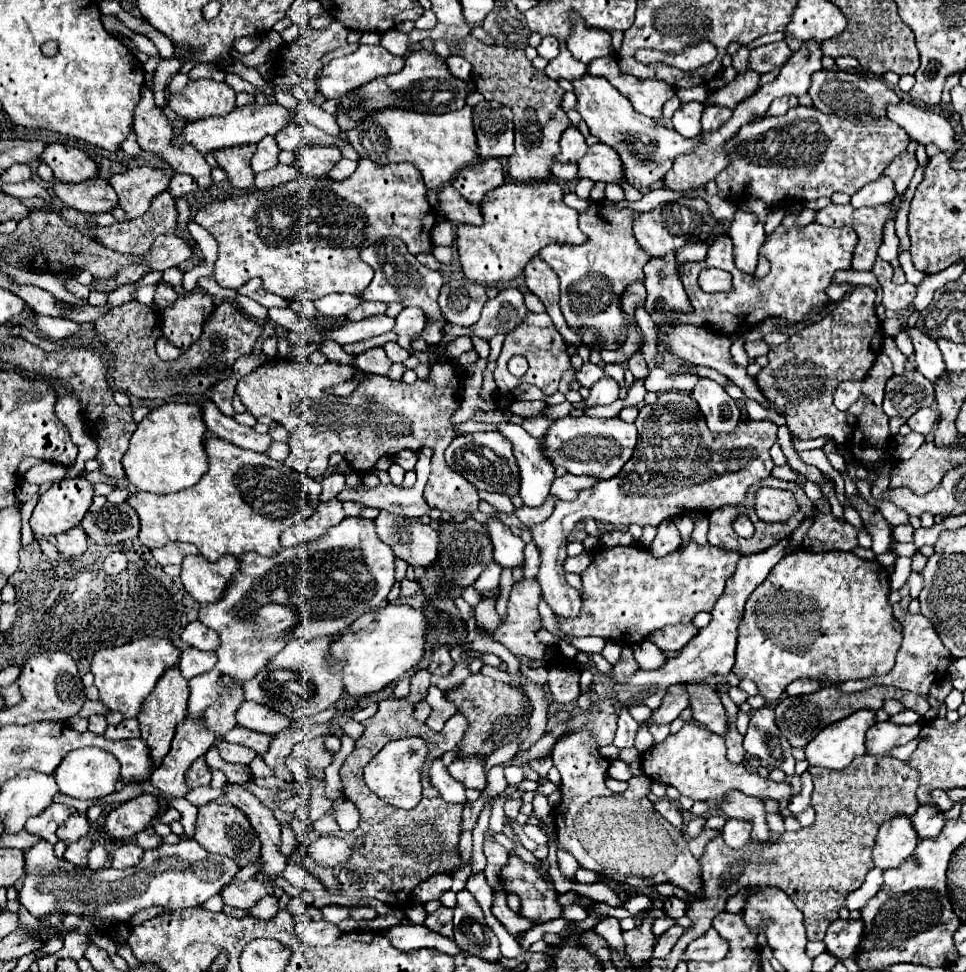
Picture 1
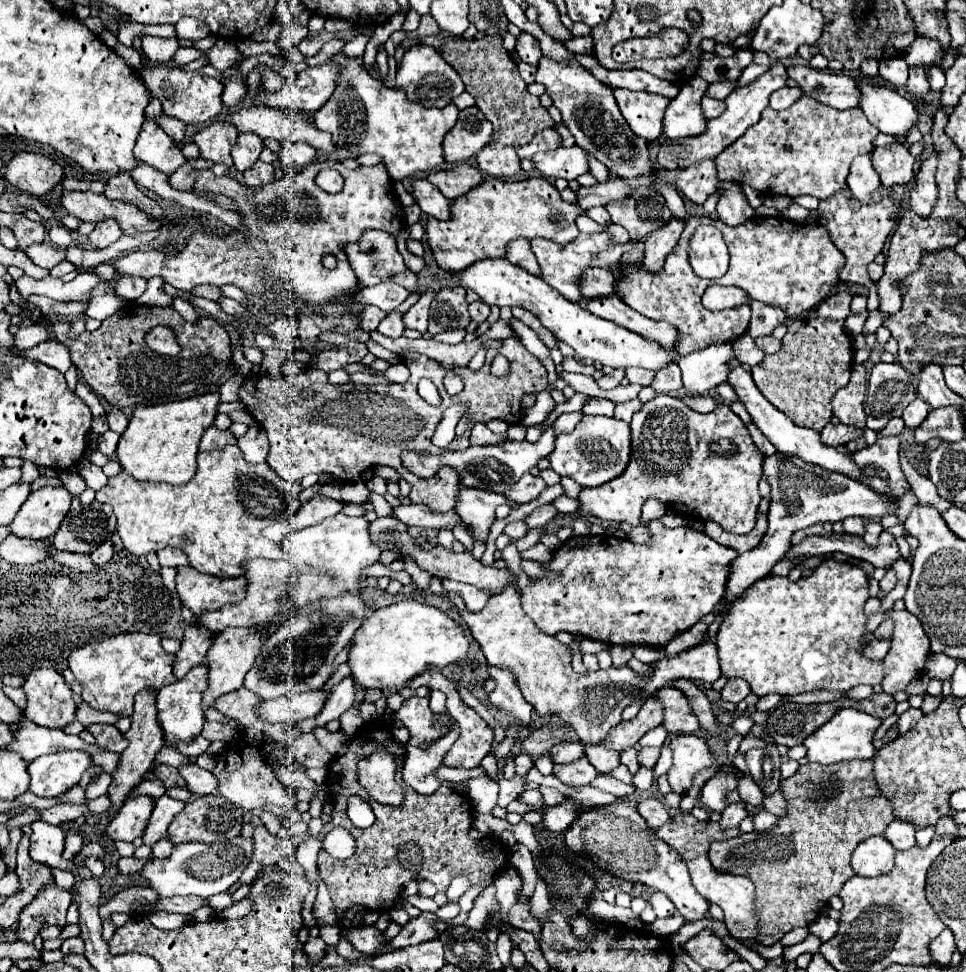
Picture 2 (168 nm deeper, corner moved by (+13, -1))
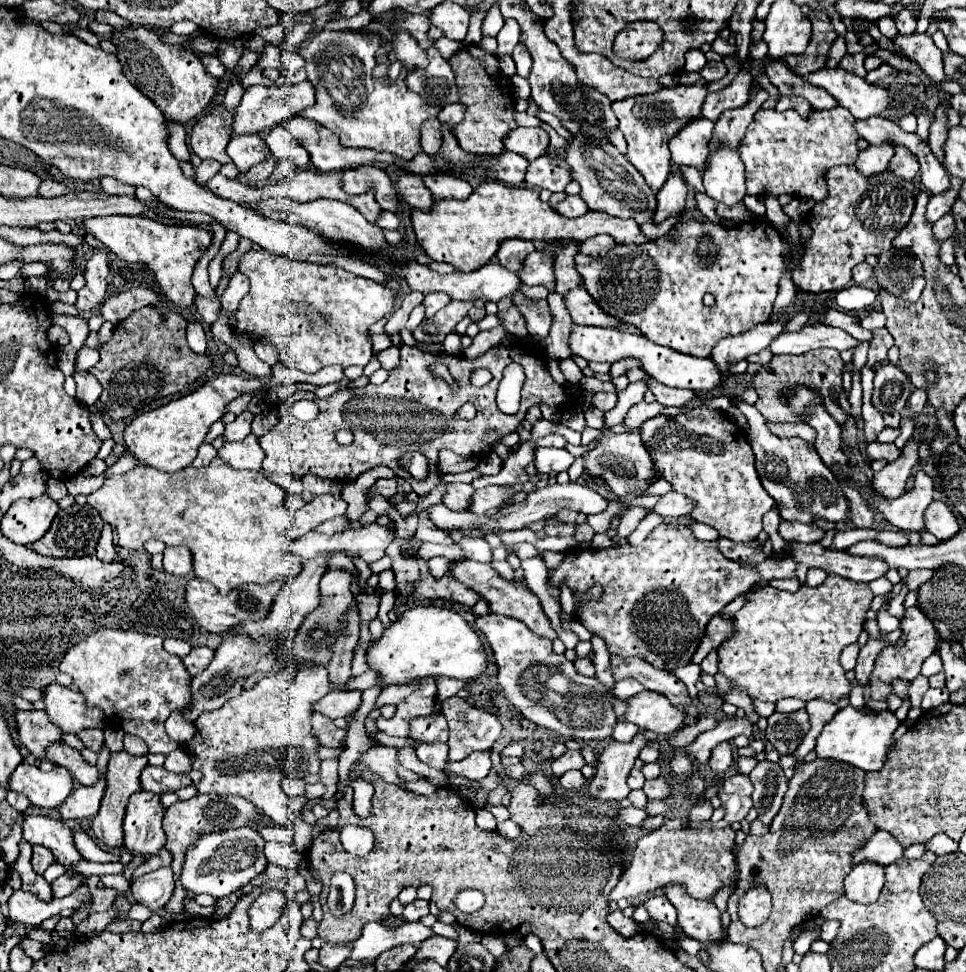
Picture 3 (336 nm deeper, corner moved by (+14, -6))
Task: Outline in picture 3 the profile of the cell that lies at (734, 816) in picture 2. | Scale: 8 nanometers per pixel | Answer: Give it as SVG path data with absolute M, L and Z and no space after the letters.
M734 775L734 777L726 777L724 785L718 791L718 797L724 805L726 811L726 821L734 823L734 821L742 821L748 811L752 809L752 783L748 779L748 775Z

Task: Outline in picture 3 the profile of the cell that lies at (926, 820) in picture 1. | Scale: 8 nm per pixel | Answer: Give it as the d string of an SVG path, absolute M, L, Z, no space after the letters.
M876 831L876 835L854 853L854 863L860 863L862 859L890 865L896 859L900 859L904 853L904 847L888 833L888 831Z

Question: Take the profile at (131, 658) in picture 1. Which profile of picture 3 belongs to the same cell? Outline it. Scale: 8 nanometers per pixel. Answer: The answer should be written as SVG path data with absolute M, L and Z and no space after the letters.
M100 629L94 635L86 637L84 641L76 643L66 657L60 663L60 671L68 673L74 683L78 685L80 693L86 699L88 707L100 707L104 715L116 723L126 733L132 733L140 737L148 745L148 753L164 753L178 749L178 743L172 741L168 735L164 723L172 711L182 707L190 695L186 695L186 687L190 683L190 675L182 663L180 657L170 655L162 647L162 637L154 635L142 635L136 631L118 631L118 629Z

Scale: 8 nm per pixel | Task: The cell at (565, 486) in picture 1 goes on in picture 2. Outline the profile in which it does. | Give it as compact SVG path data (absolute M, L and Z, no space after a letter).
M529 472L523 474L523 478L519 478L519 482L515 482L515 486L511 486L511 490L507 490L507 494L503 494L509 502L517 502L517 504L525 504L535 500L541 492L545 490L545 482L539 476L531 476Z

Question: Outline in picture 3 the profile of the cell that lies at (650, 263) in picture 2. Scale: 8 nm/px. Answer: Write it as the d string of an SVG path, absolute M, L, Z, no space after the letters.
M670 175L664 187L656 195L658 211L654 213L654 223L662 223L672 215L680 215L686 205L686 185L680 175Z

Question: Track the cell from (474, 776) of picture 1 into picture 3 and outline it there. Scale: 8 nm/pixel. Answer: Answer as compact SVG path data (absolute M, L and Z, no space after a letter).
M460 697L442 701L442 713L450 727L450 761L462 761L474 751L490 751L502 731L500 721L492 713L472 707Z

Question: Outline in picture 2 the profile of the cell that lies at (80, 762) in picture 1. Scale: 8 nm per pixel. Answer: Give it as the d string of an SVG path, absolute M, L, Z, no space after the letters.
M79 750L55 752L37 758L27 766L31 776L29 792L41 798L57 798L59 794L79 784L83 772L91 766L91 758Z

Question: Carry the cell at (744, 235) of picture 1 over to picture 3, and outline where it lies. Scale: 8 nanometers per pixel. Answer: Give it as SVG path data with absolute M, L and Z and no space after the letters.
M716 151L704 169L704 191L728 207L740 203L746 195L742 161L736 151Z

